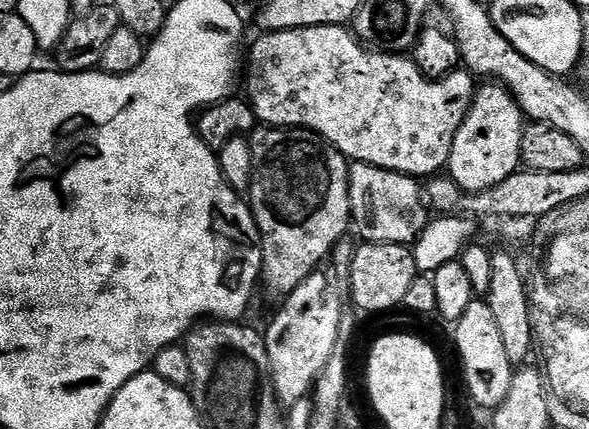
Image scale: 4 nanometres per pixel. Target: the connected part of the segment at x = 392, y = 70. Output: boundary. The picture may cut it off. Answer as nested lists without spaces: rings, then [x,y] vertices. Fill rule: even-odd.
[[[336,24],[267,32],[258,37],[253,49],[247,52],[247,99],[262,125],[305,128],[338,148],[350,162],[386,168],[404,176],[433,178],[448,165],[455,134],[473,105],[475,80],[468,71],[450,72],[442,80],[428,80],[416,70],[405,72],[404,55],[370,48],[348,27]]]

